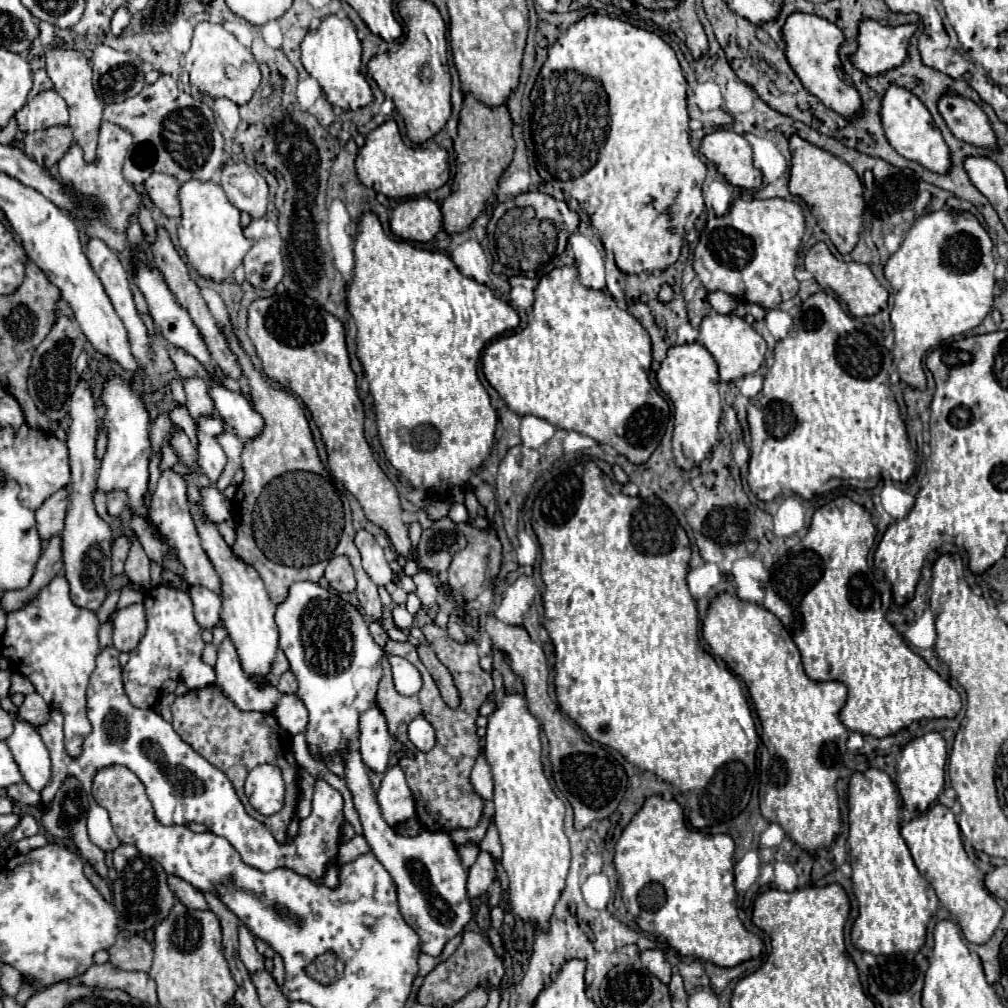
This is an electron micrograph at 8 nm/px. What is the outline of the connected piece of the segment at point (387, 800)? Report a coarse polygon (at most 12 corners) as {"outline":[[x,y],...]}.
{"outline":[[404,770],[382,776],[378,804],[394,826],[414,816]]}

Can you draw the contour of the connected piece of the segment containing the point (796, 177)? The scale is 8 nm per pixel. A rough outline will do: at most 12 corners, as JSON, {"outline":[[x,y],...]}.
{"outline":[[790,138],[790,194],[840,254],[858,242],[864,186],[834,154]]}

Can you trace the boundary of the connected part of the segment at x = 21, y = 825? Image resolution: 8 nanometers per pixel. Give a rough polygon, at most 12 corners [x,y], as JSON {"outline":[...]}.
{"outline":[[24,814],[12,832],[12,840],[34,836],[38,822]]}

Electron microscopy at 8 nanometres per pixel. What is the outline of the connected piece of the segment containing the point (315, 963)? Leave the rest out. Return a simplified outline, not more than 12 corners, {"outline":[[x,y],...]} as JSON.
{"outline":[[324,952],[306,974],[324,984],[338,980],[336,954]]}

